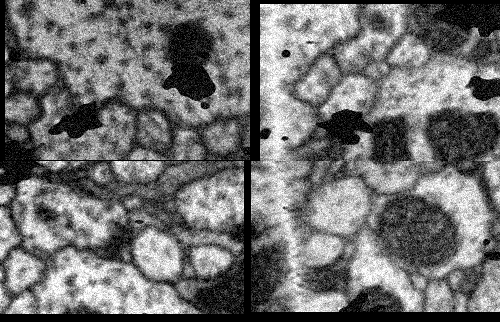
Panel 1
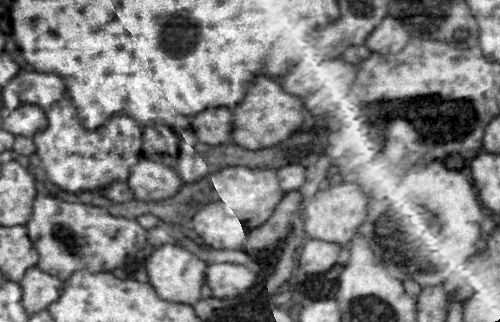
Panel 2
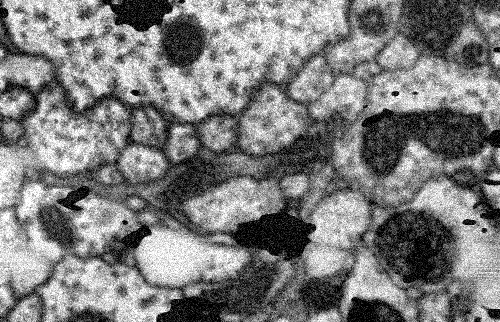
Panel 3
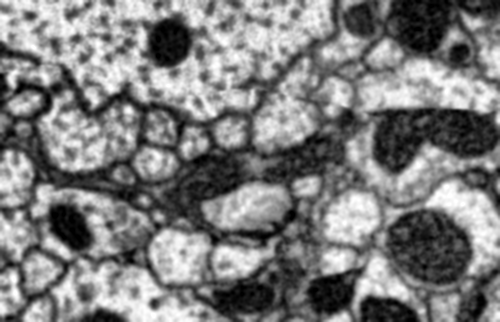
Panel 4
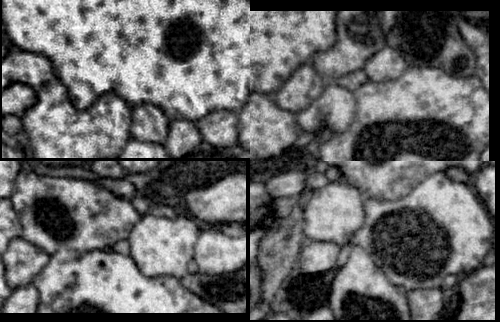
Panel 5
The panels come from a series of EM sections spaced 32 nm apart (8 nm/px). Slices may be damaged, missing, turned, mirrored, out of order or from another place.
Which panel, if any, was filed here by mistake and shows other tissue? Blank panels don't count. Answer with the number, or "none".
none

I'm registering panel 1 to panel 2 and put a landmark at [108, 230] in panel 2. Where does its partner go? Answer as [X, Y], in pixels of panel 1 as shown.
[91, 211]

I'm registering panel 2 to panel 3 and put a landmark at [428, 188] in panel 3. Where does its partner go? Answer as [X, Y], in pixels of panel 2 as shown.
[416, 171]

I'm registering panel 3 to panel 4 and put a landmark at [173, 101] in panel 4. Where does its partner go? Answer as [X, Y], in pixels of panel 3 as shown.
[161, 101]

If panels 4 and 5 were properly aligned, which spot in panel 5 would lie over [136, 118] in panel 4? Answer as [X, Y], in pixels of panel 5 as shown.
[125, 114]

